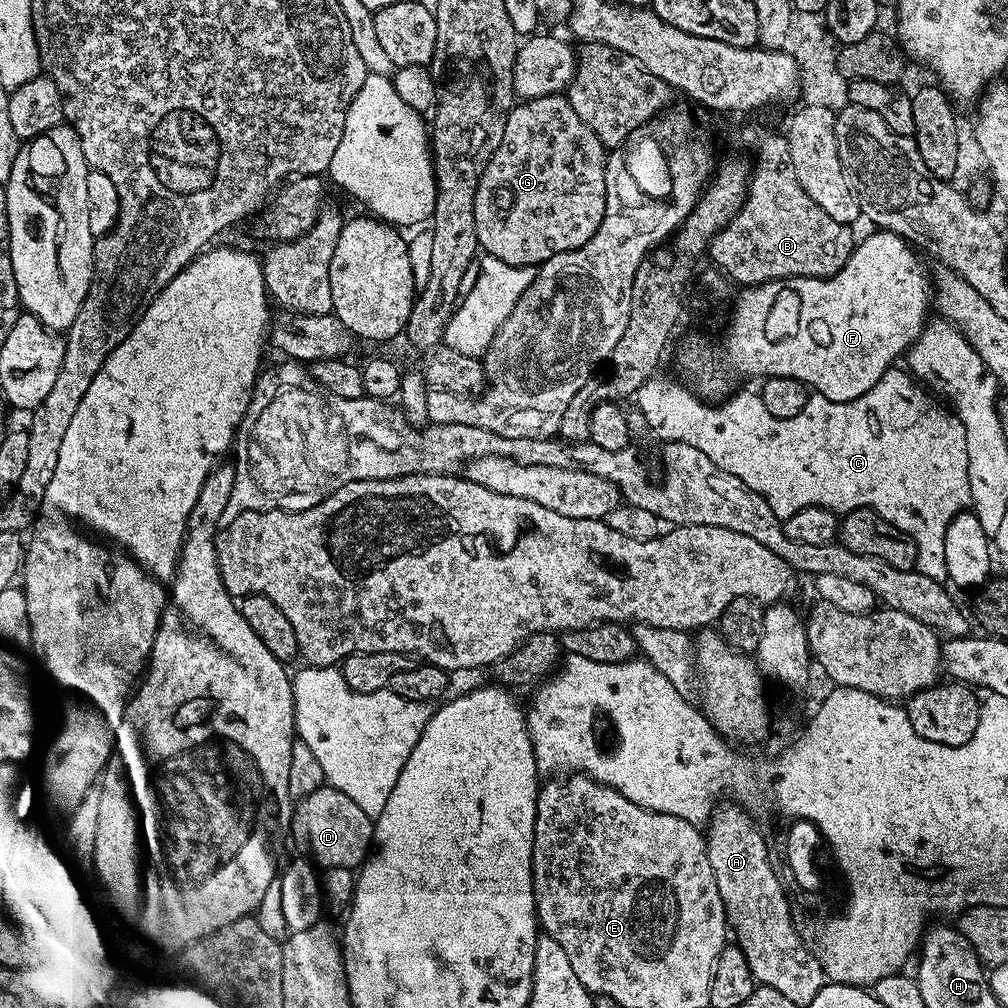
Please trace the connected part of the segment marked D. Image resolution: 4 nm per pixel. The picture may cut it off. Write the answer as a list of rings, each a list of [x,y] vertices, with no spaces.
[[[325,784],[314,794],[295,803],[290,825],[290,836],[294,838],[301,855],[307,856],[317,867],[330,868],[361,867],[371,851],[375,839],[373,817],[359,809],[342,791]]]

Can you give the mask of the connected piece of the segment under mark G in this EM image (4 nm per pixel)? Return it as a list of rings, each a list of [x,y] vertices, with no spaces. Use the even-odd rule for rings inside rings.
[[[567,95],[543,96],[533,100],[520,100],[513,107],[506,118],[506,130],[502,134],[502,142],[498,150],[490,158],[482,178],[478,182],[478,190],[474,194],[474,230],[478,230],[480,248],[487,255],[502,258],[502,262],[510,262],[510,266],[526,266],[527,268],[539,266],[547,262],[556,254],[564,251],[574,251],[582,247],[590,238],[594,238],[595,231],[602,225],[603,214],[606,211],[606,164],[608,152],[606,145],[574,114],[574,106],[570,106]]]

